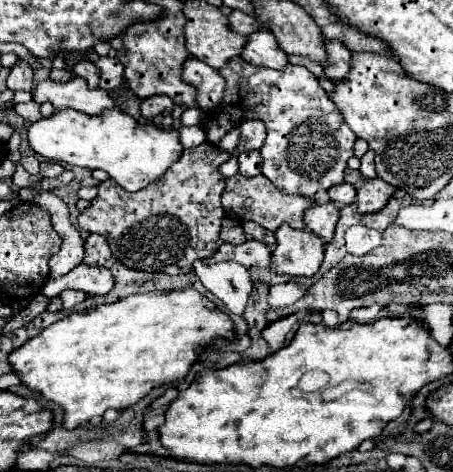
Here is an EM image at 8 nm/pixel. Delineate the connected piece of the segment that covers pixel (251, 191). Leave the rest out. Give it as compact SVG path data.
M236 174L236 176L228 178L222 198L224 198L224 210L226 210L228 218L232 216L238 222L254 220L270 232L276 232L282 222L288 222L292 228L298 228L298 230L306 228L302 222L302 214L310 206L314 206L312 198L304 198L298 194L286 194L280 188L276 188L270 180L266 180L266 176L262 176L262 174L258 174L258 176Z

